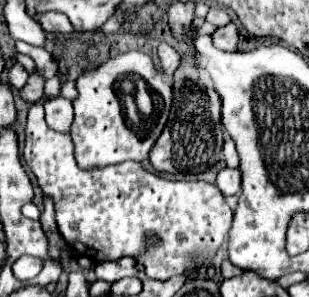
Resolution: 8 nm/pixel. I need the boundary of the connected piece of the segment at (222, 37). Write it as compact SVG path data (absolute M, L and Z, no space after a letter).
M228 23L224 27L218 27L210 37L212 37L214 47L218 47L218 49L224 49L224 51L234 51L236 49L238 31L236 31L236 25L234 23Z

